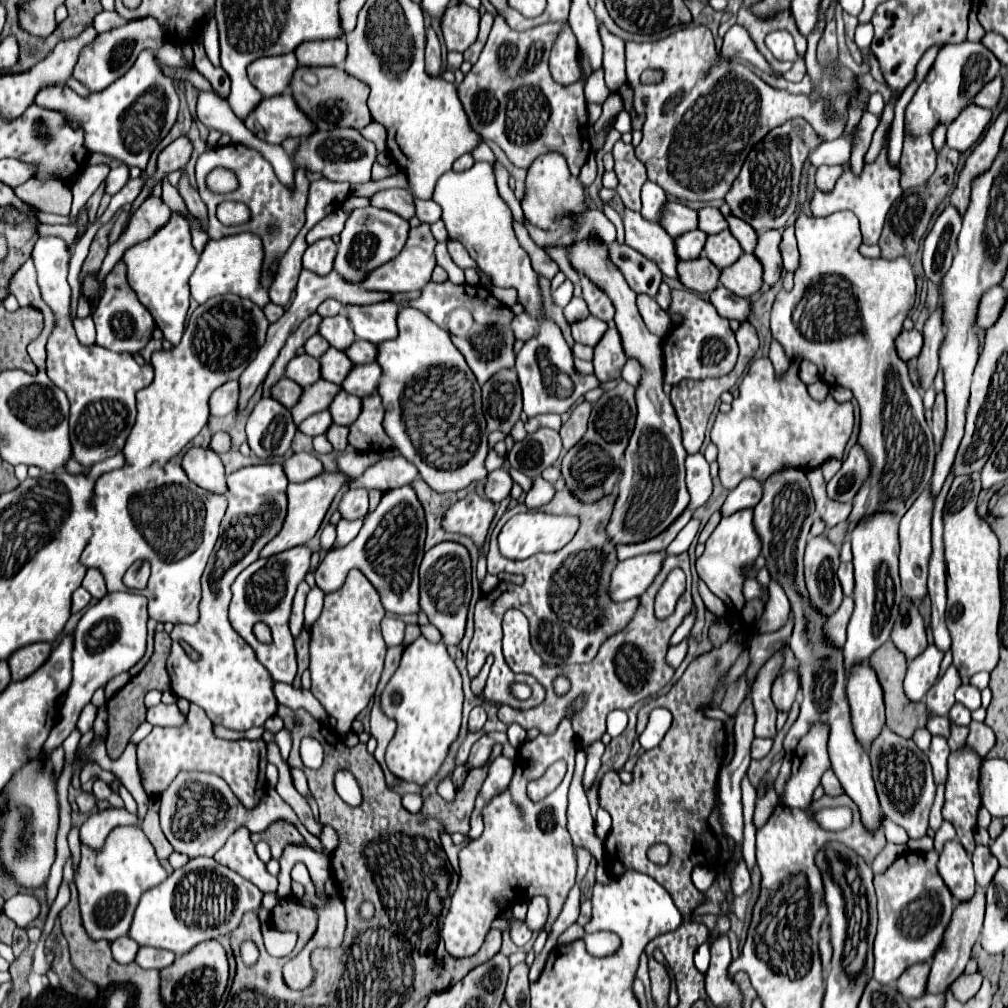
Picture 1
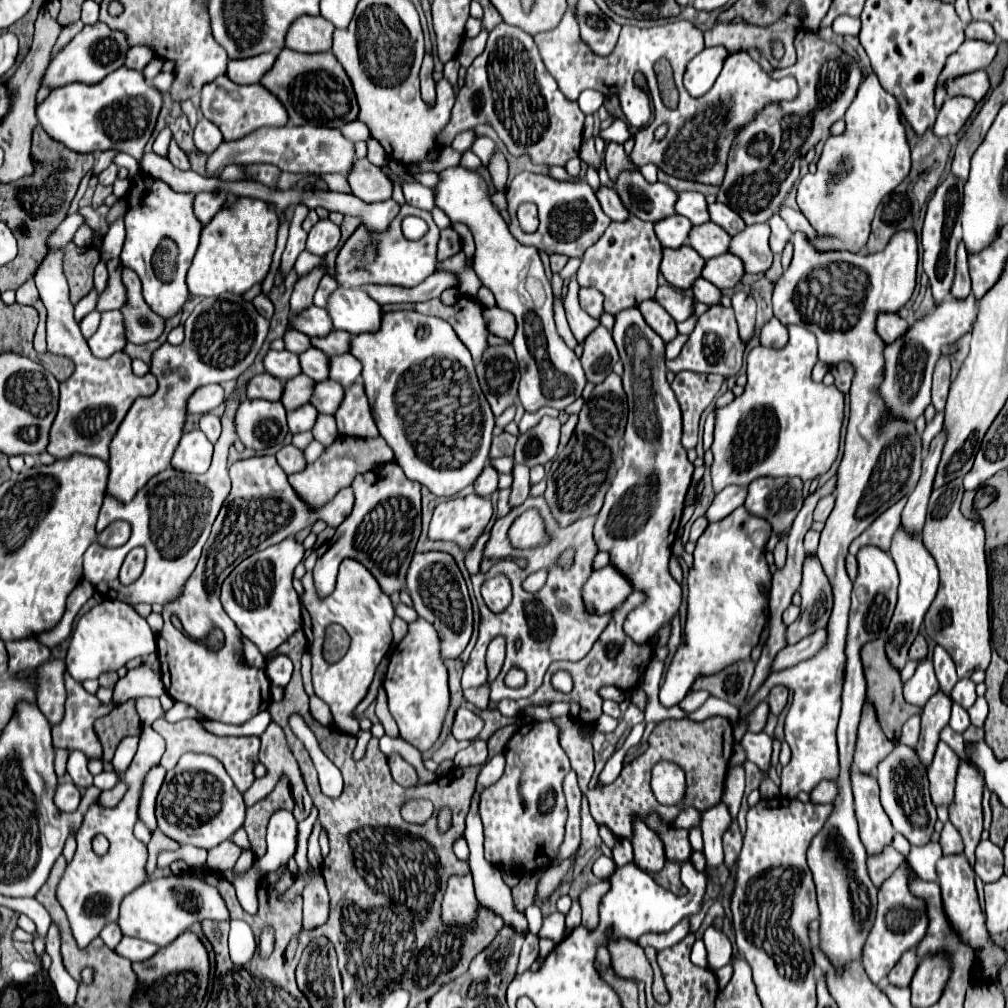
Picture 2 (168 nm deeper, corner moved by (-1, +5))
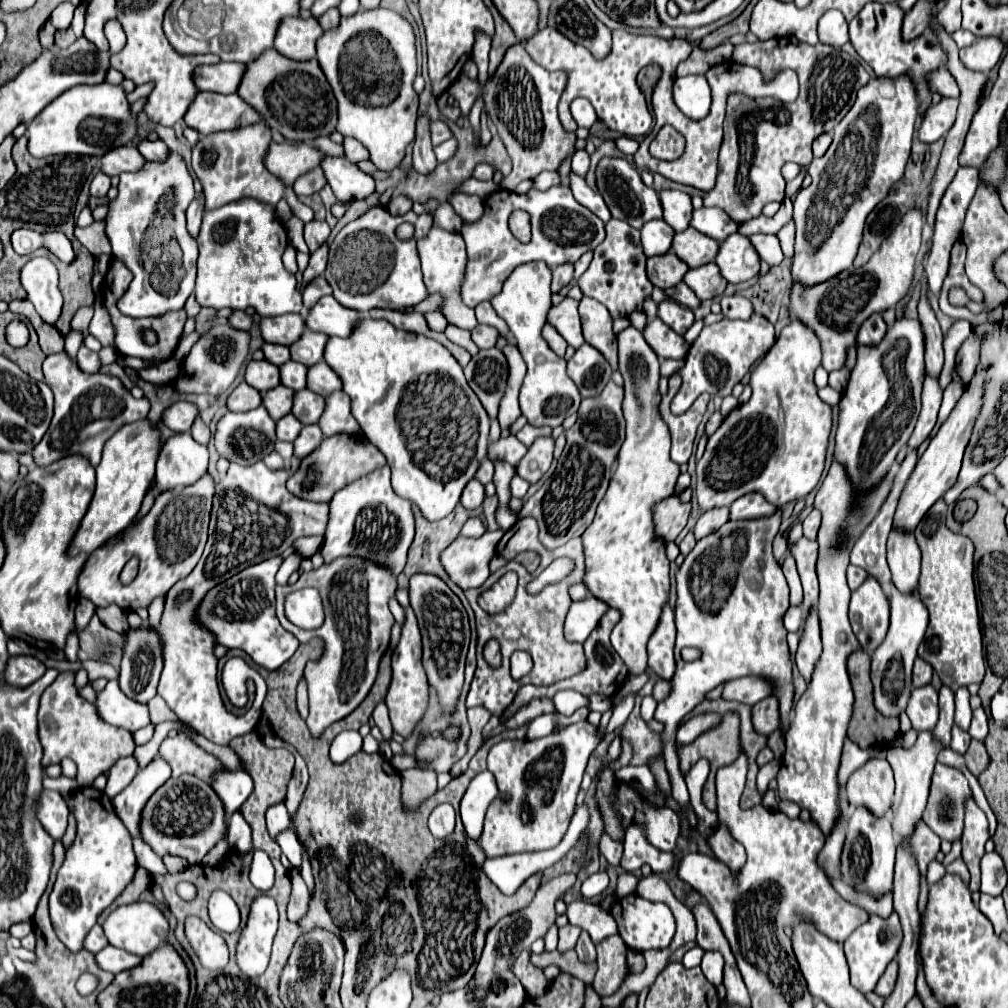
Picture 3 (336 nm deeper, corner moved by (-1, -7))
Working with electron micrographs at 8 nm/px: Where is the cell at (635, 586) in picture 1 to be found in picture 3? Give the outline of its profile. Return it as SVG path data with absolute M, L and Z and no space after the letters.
M585 598L581 602L573 602L567 618L565 618L565 640L567 642L585 642L585 638L591 634L591 630L597 628L597 622L601 620L601 614L605 614L607 606L603 602L597 602L597 598Z

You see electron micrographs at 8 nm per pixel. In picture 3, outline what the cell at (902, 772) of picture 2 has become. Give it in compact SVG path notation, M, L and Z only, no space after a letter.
M919 822L917 830L913 832L913 838L909 838L909 844L913 846L913 854L919 862L919 870L925 876L927 874L927 866L931 860L935 860L937 852L939 852L939 844L941 840L937 838L937 834L933 834L925 822Z

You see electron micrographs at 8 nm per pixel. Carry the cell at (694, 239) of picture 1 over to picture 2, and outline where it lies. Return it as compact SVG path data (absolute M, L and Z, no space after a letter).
M673 216L657 222L655 234L665 248L681 248L691 232L693 224L685 216Z

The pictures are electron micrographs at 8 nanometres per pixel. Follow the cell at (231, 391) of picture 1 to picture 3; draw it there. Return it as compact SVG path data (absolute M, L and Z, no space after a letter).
M175 402L169 408L163 410L161 422L171 428L173 432L187 432L193 424L193 418L197 416L197 406L191 402Z

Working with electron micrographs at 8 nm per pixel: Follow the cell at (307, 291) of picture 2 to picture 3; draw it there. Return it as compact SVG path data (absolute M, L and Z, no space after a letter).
M327 242L321 244L309 258L309 266L305 268L303 272L303 286L305 282L309 282L309 278L315 278L315 276L321 276L325 272L325 266L327 266Z

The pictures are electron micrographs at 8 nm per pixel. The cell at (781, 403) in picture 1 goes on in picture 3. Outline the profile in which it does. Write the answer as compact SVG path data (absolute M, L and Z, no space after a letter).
M793 318L791 324L781 330L773 348L751 372L749 384L753 388L753 394L749 402L739 404L735 410L731 410L723 424L717 428L717 432L709 436L705 454L697 462L695 500L701 512L729 506L731 502L749 492L759 492L765 496L767 502L783 506L787 502L807 496L819 484L831 432L831 406L817 396L817 386L813 382L813 372L819 364L821 342L817 334L813 334L813 330L809 330L809 326L805 326L801 320Z

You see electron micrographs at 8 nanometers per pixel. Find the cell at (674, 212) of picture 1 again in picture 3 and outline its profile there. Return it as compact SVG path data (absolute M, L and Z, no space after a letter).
M611 156L601 158L595 168L595 182L613 218L625 220L633 228L641 228L645 222L661 218L661 202L657 198L657 192L643 184L639 172L627 158L611 158Z

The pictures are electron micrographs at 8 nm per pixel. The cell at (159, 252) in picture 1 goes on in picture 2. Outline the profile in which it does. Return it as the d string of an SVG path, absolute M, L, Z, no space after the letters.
M117 154L113 158L113 164L125 166L131 180L131 192L127 198L129 208L125 214L127 236L121 252L121 262L141 278L143 298L149 308L161 318L169 320L183 308L189 298L185 274L191 266L201 236L201 224L193 214L195 194L173 192L165 182L143 176L135 158L129 158L129 154Z

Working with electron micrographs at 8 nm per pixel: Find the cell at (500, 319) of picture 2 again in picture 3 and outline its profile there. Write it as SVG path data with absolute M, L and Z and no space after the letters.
M479 324L479 326L475 326L475 330L471 332L471 340L477 344L477 348L493 348L495 346L495 342L497 342L497 338L499 338L499 334L497 334L497 330L493 330L491 326L483 326L483 324Z

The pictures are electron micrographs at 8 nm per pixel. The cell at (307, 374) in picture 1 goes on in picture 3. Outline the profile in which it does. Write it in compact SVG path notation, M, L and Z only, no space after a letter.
M251 360L247 362L247 368L245 368L245 382L249 386L253 386L255 390L259 392L265 392L265 390L271 390L273 386L279 386L279 378L277 378L277 366L273 366L271 362L265 362L265 360Z

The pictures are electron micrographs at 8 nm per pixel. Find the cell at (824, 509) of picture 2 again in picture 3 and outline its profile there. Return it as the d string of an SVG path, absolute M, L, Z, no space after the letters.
M813 510L813 512L803 520L803 536L809 538L809 540L815 540L817 530L819 530L819 524L821 524L821 512L819 512L819 510Z

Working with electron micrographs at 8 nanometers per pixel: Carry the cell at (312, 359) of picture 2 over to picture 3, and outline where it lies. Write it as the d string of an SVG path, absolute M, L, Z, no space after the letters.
M287 360L285 364L279 366L279 378L283 386L291 390L301 390L305 388L305 366L301 366L299 362Z

